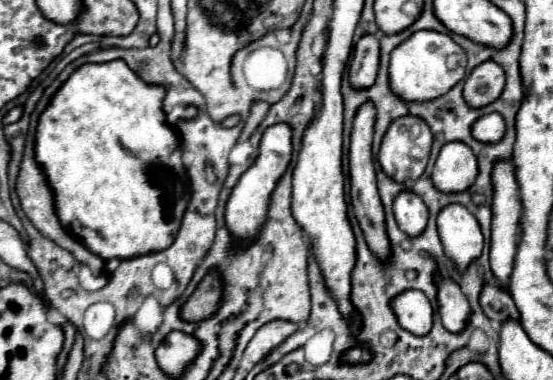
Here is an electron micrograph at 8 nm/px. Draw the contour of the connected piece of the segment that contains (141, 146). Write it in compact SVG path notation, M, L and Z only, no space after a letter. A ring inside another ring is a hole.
M122 60L84 64L66 80L38 120L36 160L42 164L42 170L54 190L58 218L74 238L104 260L132 260L166 250L174 242L174 228L168 220L168 202L176 198L176 186L168 186L168 190L164 190L152 174L152 160L180 156L178 136L168 128L162 110L164 96L164 88L148 88L148 84L142 82ZM76 128L82 132L82 138L76 138Z

